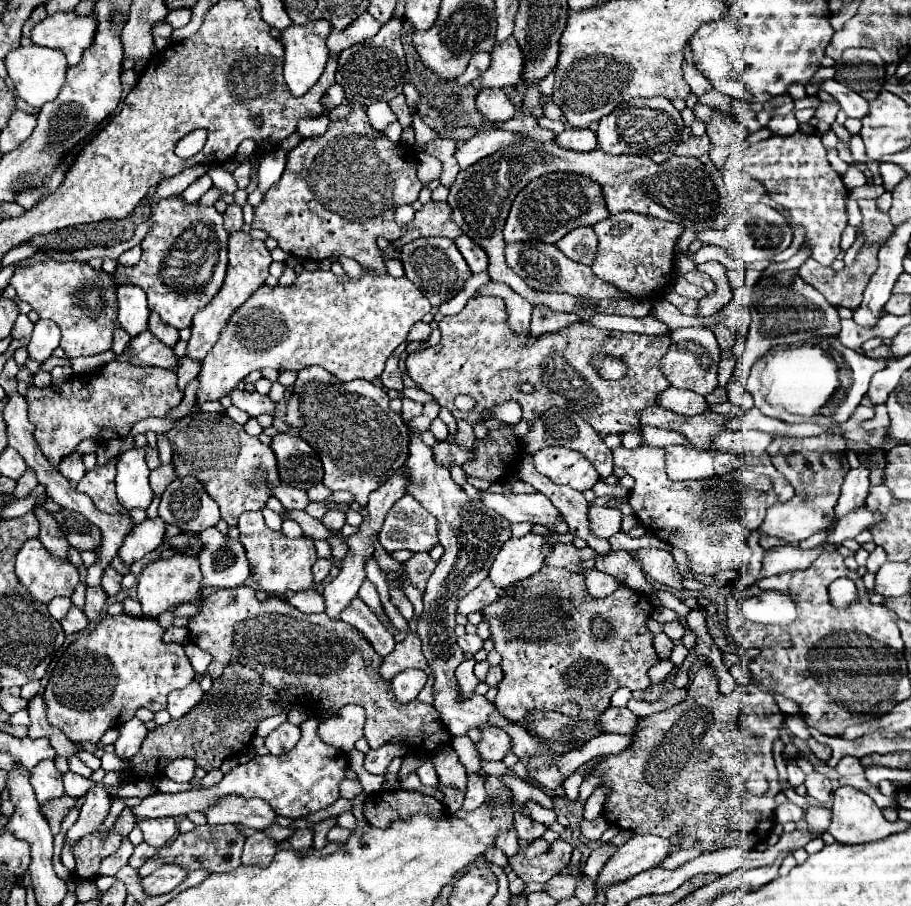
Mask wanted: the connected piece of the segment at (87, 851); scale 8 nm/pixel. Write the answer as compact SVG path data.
M103 833L87 835L73 847L73 855L77 861L73 875L77 875L79 879L95 879L101 861L111 853L115 853L123 841L123 837L117 833L109 835L107 841L103 841L101 837Z

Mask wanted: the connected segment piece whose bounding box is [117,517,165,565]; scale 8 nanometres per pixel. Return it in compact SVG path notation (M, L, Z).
M161 517L145 519L125 537L117 555L125 565L131 565L141 557L145 557L147 553L155 551L161 545L163 535L165 535L165 521Z

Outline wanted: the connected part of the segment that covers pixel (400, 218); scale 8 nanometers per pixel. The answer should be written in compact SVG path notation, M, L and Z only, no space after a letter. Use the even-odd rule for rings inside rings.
M401 205L395 211L395 221L398 225L409 224L413 221L414 215L415 211L411 205Z

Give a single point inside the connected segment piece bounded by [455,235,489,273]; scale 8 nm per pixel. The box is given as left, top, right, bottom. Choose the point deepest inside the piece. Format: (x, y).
(475, 256)

